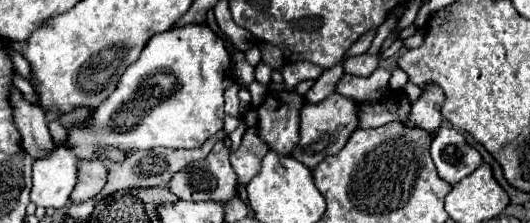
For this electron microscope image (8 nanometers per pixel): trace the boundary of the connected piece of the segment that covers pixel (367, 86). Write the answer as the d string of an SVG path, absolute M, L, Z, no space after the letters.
M377 68L367 78L357 78L357 76L351 76L351 74L343 74L339 78L339 82L335 84L335 94L351 98L355 102L381 98L387 92L389 76L391 76L391 72L387 72L385 68Z

